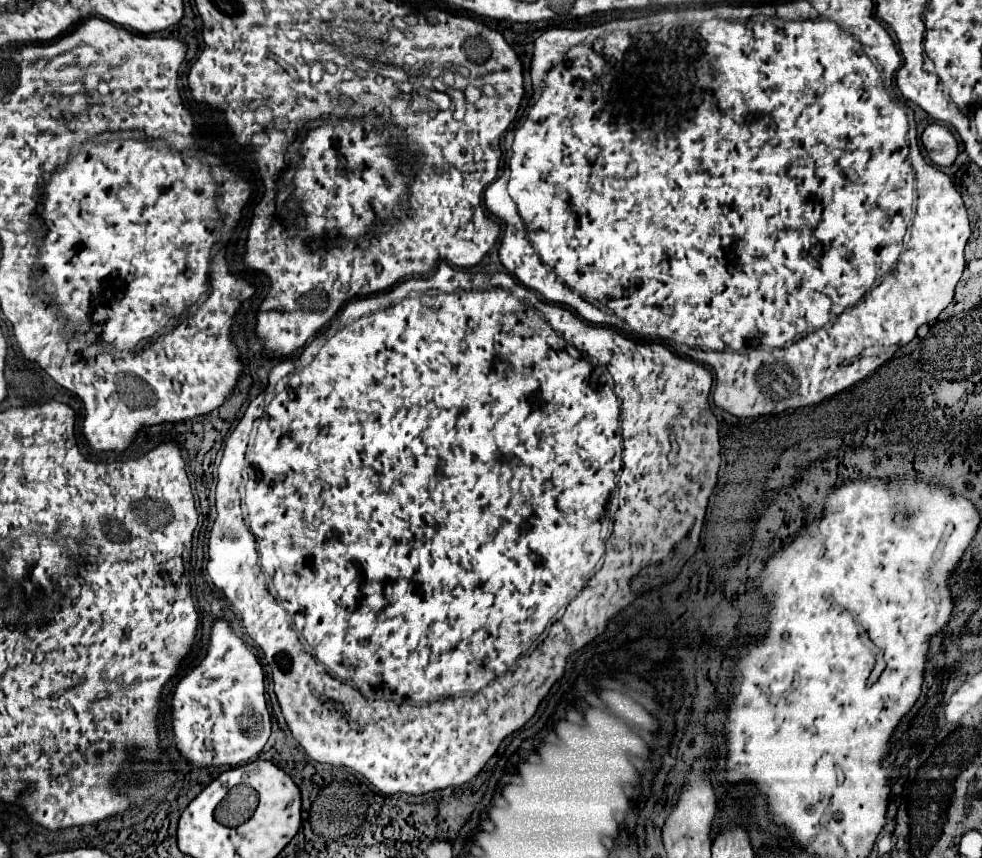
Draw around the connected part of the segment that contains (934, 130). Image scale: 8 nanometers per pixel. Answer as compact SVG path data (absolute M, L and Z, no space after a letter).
M931 123L925 129L921 139L923 139L923 145L925 145L925 151L927 151L929 159L935 165L949 167L949 165L955 163L955 159L959 155L959 143L947 127L943 127L939 123Z

